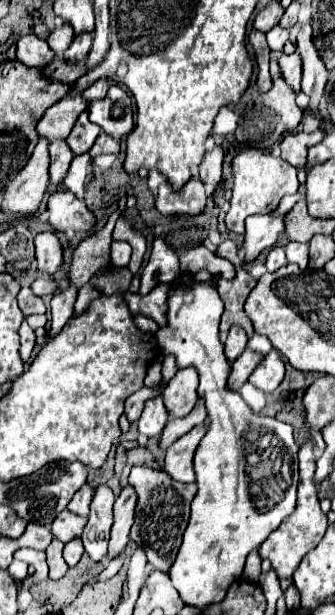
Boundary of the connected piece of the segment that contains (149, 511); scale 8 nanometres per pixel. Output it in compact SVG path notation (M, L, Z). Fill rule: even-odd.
M133 467L129 473L129 485L137 493L135 523L131 527L131 539L145 549L149 563L155 569L167 573L179 551L183 529L187 527L189 503L191 503L191 497L195 495L195 483L189 483L189 485L177 483L163 469Z

